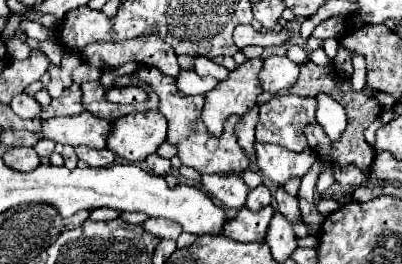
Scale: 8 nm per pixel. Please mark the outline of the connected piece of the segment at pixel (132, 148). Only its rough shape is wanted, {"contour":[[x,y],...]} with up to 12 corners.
{"contour":[[161,112],[111,122],[107,148],[143,162],[167,136]]}

